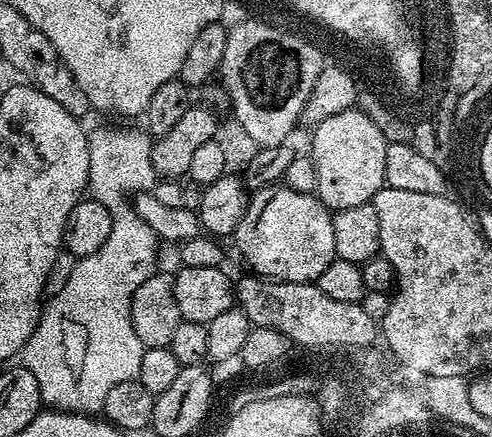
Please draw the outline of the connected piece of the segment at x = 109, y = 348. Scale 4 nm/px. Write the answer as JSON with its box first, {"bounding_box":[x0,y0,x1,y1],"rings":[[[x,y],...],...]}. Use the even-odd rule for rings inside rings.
{"bounding_box":[20,127,160,413],"rings":[[[98,127],[95,131],[89,132],[90,140],[90,182],[88,184],[89,194],[96,201],[100,201],[100,205],[104,205],[104,209],[108,209],[112,213],[112,233],[108,233],[108,241],[104,241],[104,245],[100,245],[100,249],[96,249],[96,253],[91,255],[83,255],[77,260],[72,269],[72,277],[68,277],[68,285],[64,285],[64,289],[60,289],[60,293],[49,296],[45,300],[42,308],[42,316],[38,318],[36,329],[32,333],[32,337],[28,337],[28,341],[22,346],[20,352],[21,366],[27,367],[32,373],[32,377],[36,377],[36,385],[40,385],[40,393],[42,394],[42,402],[47,408],[57,409],[59,411],[76,411],[79,413],[98,413],[101,412],[104,405],[104,397],[108,397],[108,389],[112,389],[112,385],[120,385],[120,381],[132,381],[137,379],[140,373],[140,361],[144,357],[146,348],[142,346],[140,337],[136,335],[136,329],[132,323],[132,299],[133,294],[144,281],[149,279],[158,263],[158,246],[160,240],[158,234],[152,229],[152,225],[148,225],[148,221],[144,221],[134,212],[134,204],[128,198],[126,199],[126,191],[129,193],[146,193],[153,188],[156,182],[154,174],[154,166],[152,165],[152,157],[150,156],[150,148],[152,139],[149,134],[141,127]]]}

